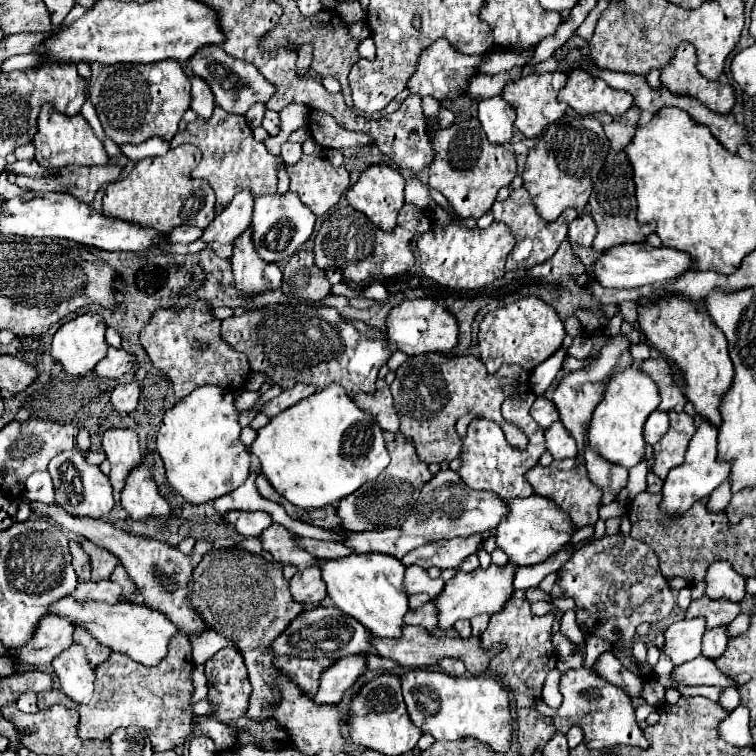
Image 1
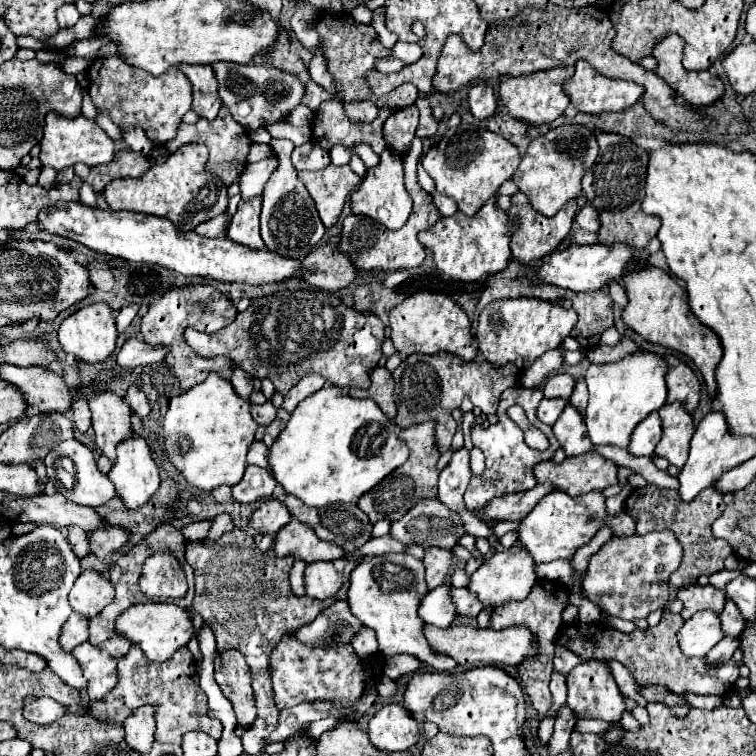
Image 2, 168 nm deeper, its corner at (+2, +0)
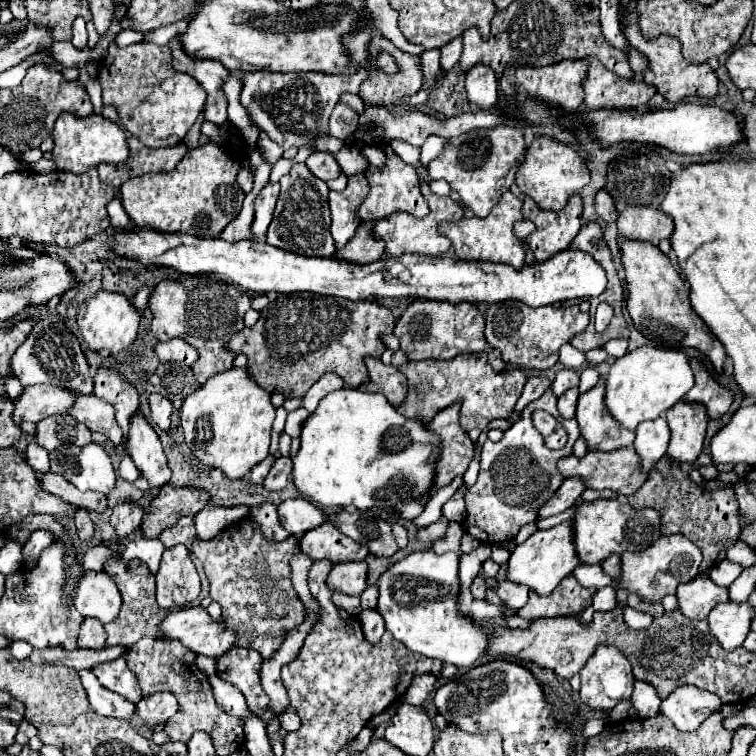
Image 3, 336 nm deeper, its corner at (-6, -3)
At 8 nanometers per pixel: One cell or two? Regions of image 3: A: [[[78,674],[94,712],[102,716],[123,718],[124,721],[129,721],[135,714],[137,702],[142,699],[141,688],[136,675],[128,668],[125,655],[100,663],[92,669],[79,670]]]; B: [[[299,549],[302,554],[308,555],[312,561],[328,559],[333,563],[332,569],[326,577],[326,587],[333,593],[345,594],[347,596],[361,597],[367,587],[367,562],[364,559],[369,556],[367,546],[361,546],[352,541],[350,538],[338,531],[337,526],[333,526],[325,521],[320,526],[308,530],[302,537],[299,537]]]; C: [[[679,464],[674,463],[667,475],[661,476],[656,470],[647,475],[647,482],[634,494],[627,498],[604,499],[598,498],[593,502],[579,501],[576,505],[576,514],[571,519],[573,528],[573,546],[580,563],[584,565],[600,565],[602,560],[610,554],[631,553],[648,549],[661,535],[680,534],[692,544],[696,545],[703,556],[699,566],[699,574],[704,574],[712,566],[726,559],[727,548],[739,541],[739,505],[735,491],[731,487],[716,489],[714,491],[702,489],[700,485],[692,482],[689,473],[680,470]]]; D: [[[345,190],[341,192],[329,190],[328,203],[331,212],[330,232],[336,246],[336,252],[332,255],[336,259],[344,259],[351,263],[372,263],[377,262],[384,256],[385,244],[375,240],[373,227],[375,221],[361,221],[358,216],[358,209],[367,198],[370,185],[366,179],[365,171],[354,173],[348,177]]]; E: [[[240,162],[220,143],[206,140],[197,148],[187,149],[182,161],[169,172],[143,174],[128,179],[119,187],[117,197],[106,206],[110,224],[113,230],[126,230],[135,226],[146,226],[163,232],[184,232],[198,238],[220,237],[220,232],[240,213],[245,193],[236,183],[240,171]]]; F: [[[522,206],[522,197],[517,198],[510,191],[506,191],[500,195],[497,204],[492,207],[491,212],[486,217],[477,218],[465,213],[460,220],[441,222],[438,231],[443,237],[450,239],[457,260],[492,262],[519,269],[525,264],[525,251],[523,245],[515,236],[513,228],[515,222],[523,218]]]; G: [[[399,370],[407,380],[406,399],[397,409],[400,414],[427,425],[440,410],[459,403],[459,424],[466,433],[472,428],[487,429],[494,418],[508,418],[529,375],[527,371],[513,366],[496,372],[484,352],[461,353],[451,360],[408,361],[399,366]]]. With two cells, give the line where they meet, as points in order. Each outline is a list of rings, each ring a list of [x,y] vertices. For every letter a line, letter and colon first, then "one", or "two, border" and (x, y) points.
A: two, border (91, 669), (102, 685), (122, 695), (129, 701), (136, 703)
B: two, border (363, 561), (343, 561), (333, 564)
C: two, border (626, 498), (636, 508), (652, 508), (657, 513), (661, 534)
D: two, border (361, 221), (347, 242), (336, 249)
E: two, border (118, 196), (124, 212), (132, 223)
F: one
G: one

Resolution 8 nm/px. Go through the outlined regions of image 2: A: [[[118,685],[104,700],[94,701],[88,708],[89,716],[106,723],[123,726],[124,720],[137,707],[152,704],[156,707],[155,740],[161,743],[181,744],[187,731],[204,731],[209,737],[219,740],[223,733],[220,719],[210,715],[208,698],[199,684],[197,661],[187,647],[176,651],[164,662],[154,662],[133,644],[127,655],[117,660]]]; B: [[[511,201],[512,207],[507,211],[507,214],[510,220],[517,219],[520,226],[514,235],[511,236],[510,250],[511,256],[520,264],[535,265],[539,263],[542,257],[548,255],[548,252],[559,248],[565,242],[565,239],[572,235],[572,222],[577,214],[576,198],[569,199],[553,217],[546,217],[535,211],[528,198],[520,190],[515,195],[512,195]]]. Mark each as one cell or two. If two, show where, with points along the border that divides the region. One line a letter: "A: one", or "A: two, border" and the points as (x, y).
A: one
B: one

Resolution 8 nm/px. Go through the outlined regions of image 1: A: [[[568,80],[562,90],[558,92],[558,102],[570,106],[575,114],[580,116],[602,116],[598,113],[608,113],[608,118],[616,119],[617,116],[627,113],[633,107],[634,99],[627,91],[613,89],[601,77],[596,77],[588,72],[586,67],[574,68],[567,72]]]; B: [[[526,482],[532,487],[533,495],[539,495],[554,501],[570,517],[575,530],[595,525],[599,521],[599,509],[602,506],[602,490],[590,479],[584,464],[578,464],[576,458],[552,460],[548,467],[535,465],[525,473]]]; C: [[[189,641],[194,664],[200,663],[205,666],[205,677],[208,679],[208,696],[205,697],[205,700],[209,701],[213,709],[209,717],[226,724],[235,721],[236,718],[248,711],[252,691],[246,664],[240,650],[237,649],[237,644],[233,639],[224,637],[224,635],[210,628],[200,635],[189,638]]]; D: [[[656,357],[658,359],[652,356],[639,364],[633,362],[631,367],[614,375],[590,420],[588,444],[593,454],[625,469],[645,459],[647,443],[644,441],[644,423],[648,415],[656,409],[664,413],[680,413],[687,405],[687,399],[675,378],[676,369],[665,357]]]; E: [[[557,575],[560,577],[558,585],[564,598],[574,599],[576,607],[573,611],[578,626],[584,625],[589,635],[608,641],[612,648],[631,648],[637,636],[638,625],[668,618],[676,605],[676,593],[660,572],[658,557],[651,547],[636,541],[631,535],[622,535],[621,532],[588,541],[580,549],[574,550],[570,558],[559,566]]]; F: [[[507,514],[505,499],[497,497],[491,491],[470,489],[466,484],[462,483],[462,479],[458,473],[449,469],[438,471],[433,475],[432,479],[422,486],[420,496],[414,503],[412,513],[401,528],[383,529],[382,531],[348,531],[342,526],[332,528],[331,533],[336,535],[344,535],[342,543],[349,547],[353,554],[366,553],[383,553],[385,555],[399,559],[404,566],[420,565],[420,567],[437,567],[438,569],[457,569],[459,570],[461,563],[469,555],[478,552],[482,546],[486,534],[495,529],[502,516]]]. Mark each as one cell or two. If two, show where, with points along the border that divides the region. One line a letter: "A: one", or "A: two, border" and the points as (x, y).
A: one
B: one
C: two, border (236, 648), (225, 647), (219, 649), (205, 665)
D: two, border (639, 364), (638, 366), (657, 387), (660, 398), (657, 408)
E: one
F: two, border (485, 534), (474, 532), (466, 536), (431, 540), (412, 548), (401, 561)

